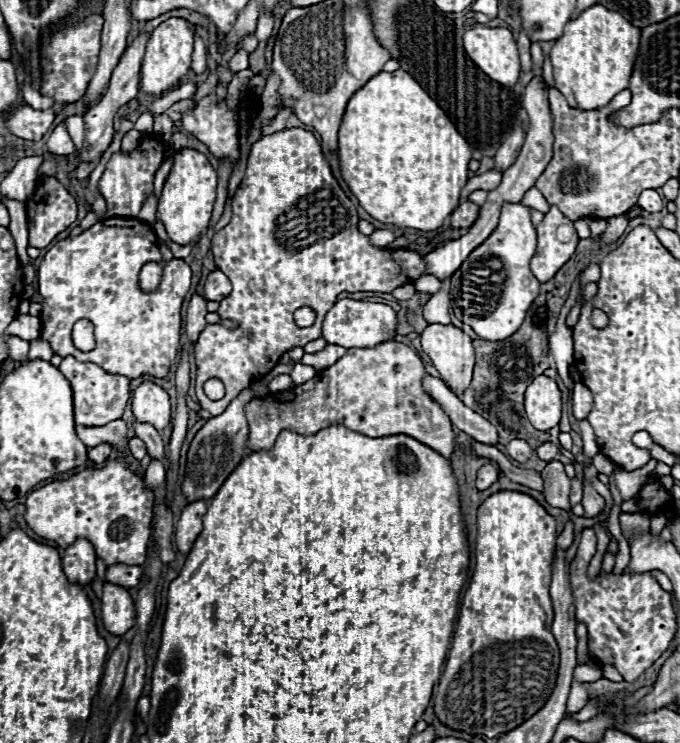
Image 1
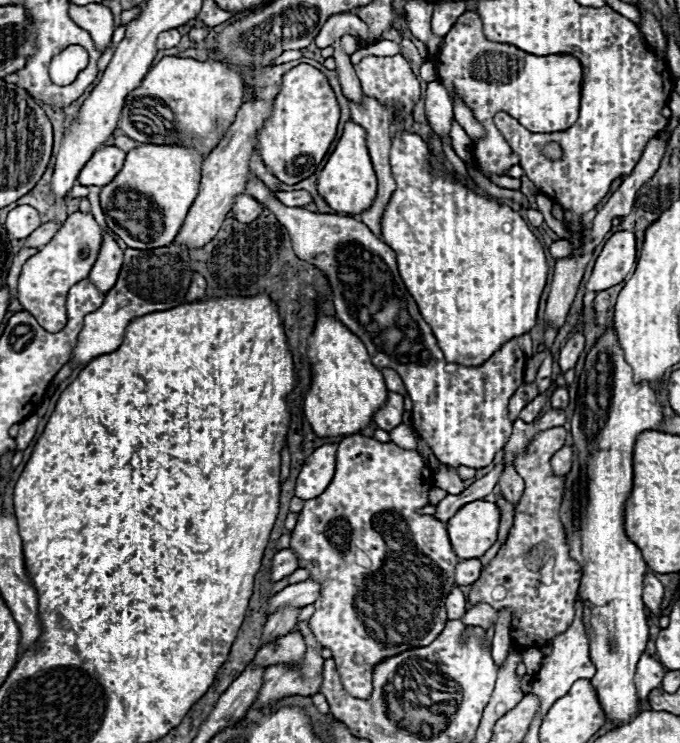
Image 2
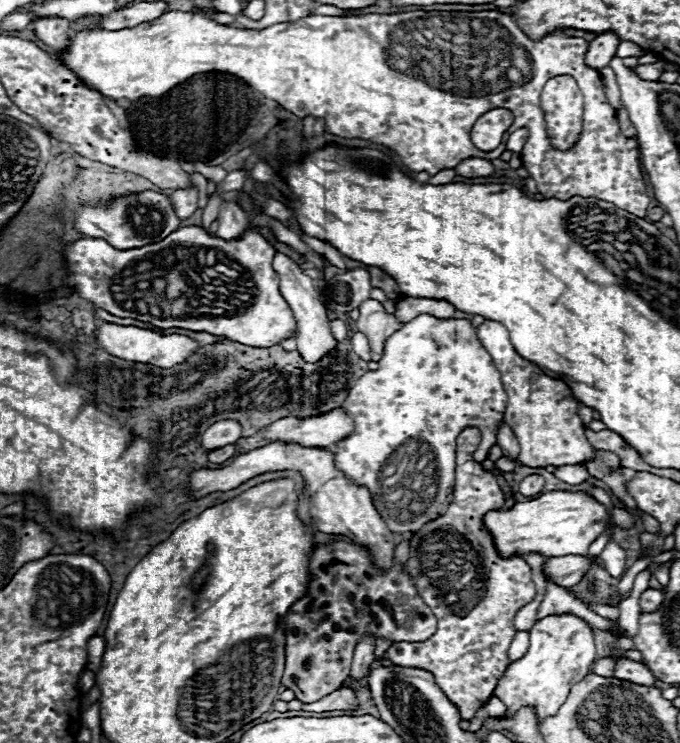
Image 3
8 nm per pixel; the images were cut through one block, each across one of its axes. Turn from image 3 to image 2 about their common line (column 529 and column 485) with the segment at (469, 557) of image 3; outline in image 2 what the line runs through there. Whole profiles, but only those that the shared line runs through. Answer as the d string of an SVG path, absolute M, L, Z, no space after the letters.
M548 428L534 436L528 448L514 458L514 468L524 480L524 494L514 510L514 524L508 532L506 542L500 546L498 554L482 568L480 578L470 586L468 602L472 606L486 602L496 610L510 610L510 638L514 650L520 654L528 648L544 648L552 638L566 632L574 620L574 602L578 600L578 588L582 578L582 568L576 560L570 558L570 544L564 532L564 526L558 516L558 508L564 496L564 476L556 476L550 466L550 458L564 446L566 430L564 428Z

